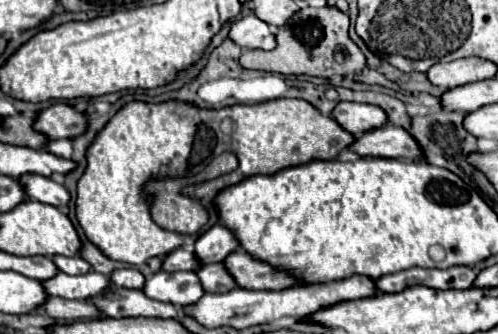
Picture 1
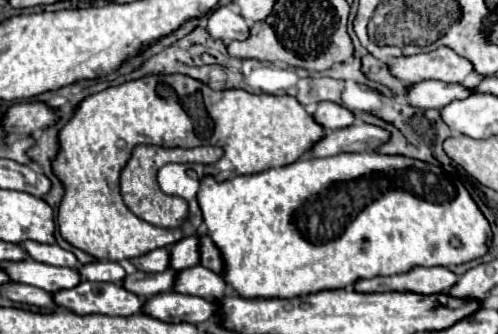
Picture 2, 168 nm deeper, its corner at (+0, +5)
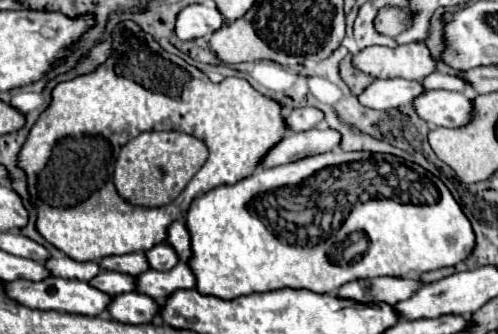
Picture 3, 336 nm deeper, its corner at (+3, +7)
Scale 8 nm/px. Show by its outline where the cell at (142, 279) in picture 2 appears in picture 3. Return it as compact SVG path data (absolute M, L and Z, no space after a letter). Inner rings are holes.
M101 271L89 281L91 287L107 293L107 295L119 295L135 289L135 279L125 273L115 273L115 271Z

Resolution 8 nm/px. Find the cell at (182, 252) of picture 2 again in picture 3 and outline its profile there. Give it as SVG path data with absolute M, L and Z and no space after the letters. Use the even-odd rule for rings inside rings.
M159 243L159 245L151 247L149 251L145 251L145 257L147 257L149 267L155 271L173 269L179 263L179 259L175 257L175 251L167 243Z

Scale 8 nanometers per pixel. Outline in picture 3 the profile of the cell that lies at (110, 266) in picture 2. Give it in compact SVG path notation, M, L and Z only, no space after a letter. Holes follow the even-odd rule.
M47 247L47 249L49 249L49 259L43 265L55 277L77 279L77 281L91 281L91 277L95 277L99 273L99 265L95 261L81 263L81 261L75 261L75 259L63 255L55 247Z

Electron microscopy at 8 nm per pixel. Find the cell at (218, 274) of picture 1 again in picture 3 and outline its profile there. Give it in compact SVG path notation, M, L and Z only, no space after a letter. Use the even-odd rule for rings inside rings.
M183 261L169 271L147 269L135 277L135 291L155 299L157 303L161 303L177 289L193 289L193 287L195 287L195 275L191 273L191 269L187 269Z

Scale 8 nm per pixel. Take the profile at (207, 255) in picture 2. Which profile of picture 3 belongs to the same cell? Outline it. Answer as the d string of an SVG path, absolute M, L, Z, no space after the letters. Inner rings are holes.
M173 221L167 229L167 239L165 239L167 245L171 245L177 253L177 257L181 261L187 261L187 257L191 257L191 245L189 245L189 233L187 233L187 227L185 223L181 221Z

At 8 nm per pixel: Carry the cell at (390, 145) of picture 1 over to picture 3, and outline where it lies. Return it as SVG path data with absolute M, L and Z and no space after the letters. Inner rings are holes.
M309 129L303 133L285 133L283 139L271 147L259 161L259 167L277 167L285 163L299 161L303 157L327 153L339 147L341 135L333 129Z

